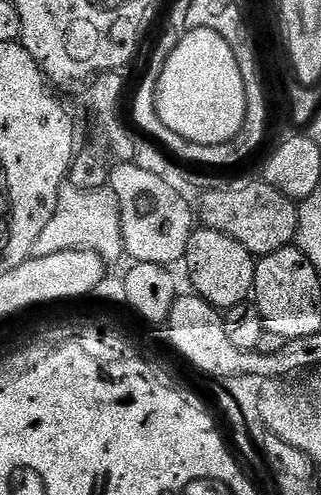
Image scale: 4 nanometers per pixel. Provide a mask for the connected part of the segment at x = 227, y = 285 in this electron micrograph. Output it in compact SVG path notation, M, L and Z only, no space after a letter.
M217 227L195 228L184 252L186 265L190 268L193 292L203 297L219 311L243 304L251 296L254 287L255 254L249 253L236 238Z

